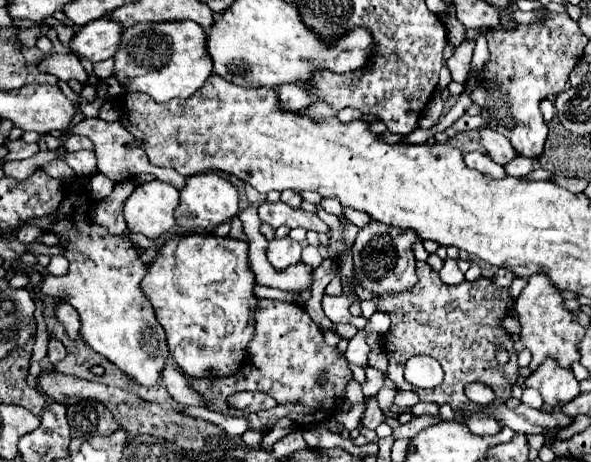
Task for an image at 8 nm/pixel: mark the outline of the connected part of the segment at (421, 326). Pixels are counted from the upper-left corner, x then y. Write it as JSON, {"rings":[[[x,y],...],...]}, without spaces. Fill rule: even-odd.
{"rings":[[[417,261],[417,275],[419,275],[419,283],[411,291],[405,291],[405,293],[399,293],[399,295],[383,295],[383,297],[377,299],[379,311],[387,311],[391,315],[391,329],[385,335],[385,341],[383,341],[383,347],[387,349],[389,365],[403,365],[403,361],[407,361],[413,355],[429,355],[429,357],[439,361],[439,365],[445,371],[445,379],[435,389],[423,389],[423,391],[419,389],[421,401],[431,401],[431,403],[437,403],[437,405],[449,403],[453,409],[461,409],[461,411],[465,411],[465,409],[479,411],[479,405],[475,405],[467,399],[463,387],[465,387],[467,381],[481,381],[495,391],[493,403],[505,403],[511,397],[511,385],[519,377],[517,375],[517,369],[519,369],[517,367],[517,355],[513,351],[513,339],[499,327],[499,321],[513,307],[511,297],[509,297],[509,289],[501,289],[491,279],[485,279],[485,277],[479,277],[473,283],[463,281],[459,285],[445,285],[439,279],[439,273],[423,261]],[[501,347],[511,353],[511,357],[505,365],[499,365],[497,359],[495,359],[495,353]]]}

